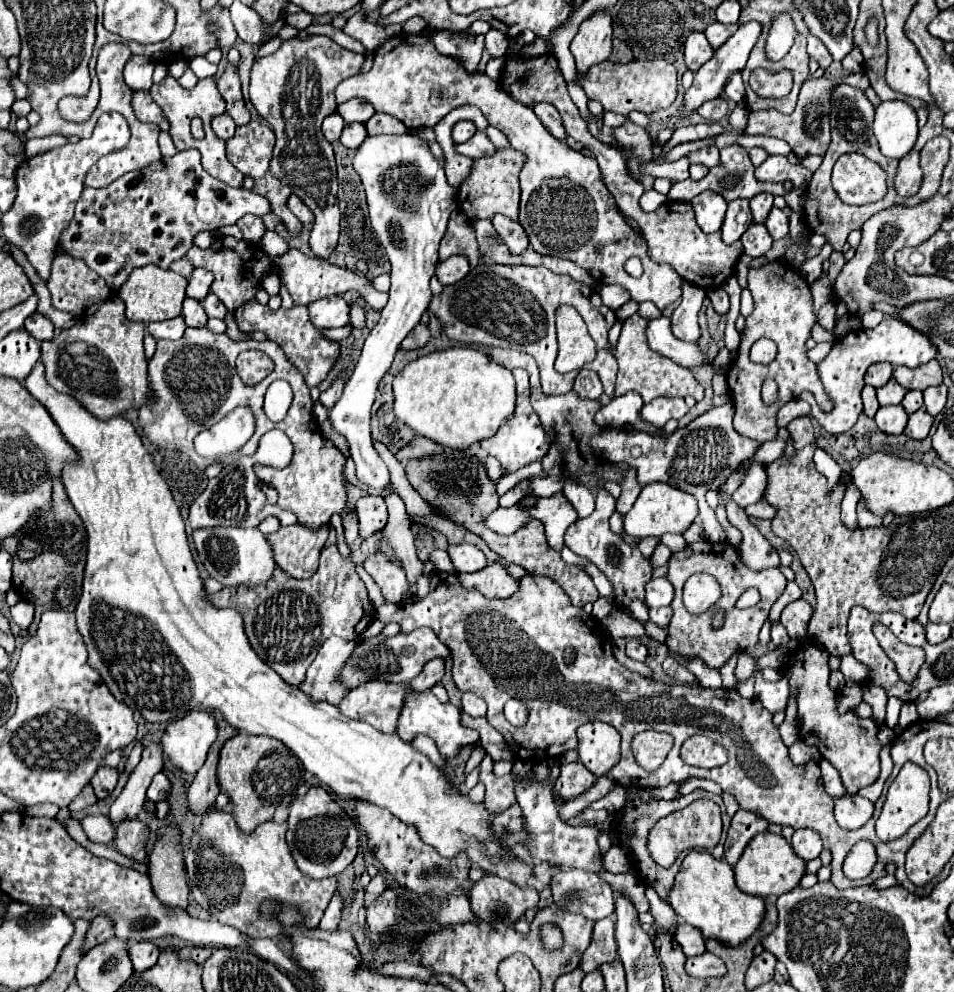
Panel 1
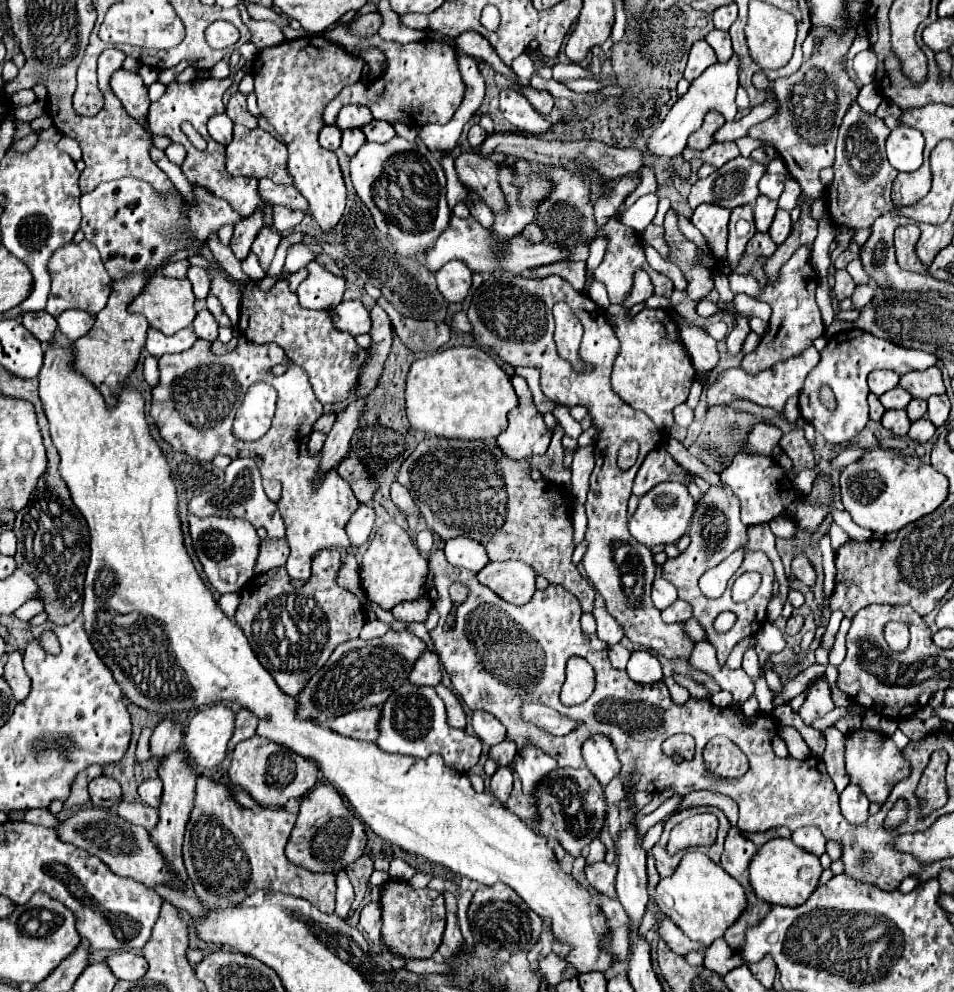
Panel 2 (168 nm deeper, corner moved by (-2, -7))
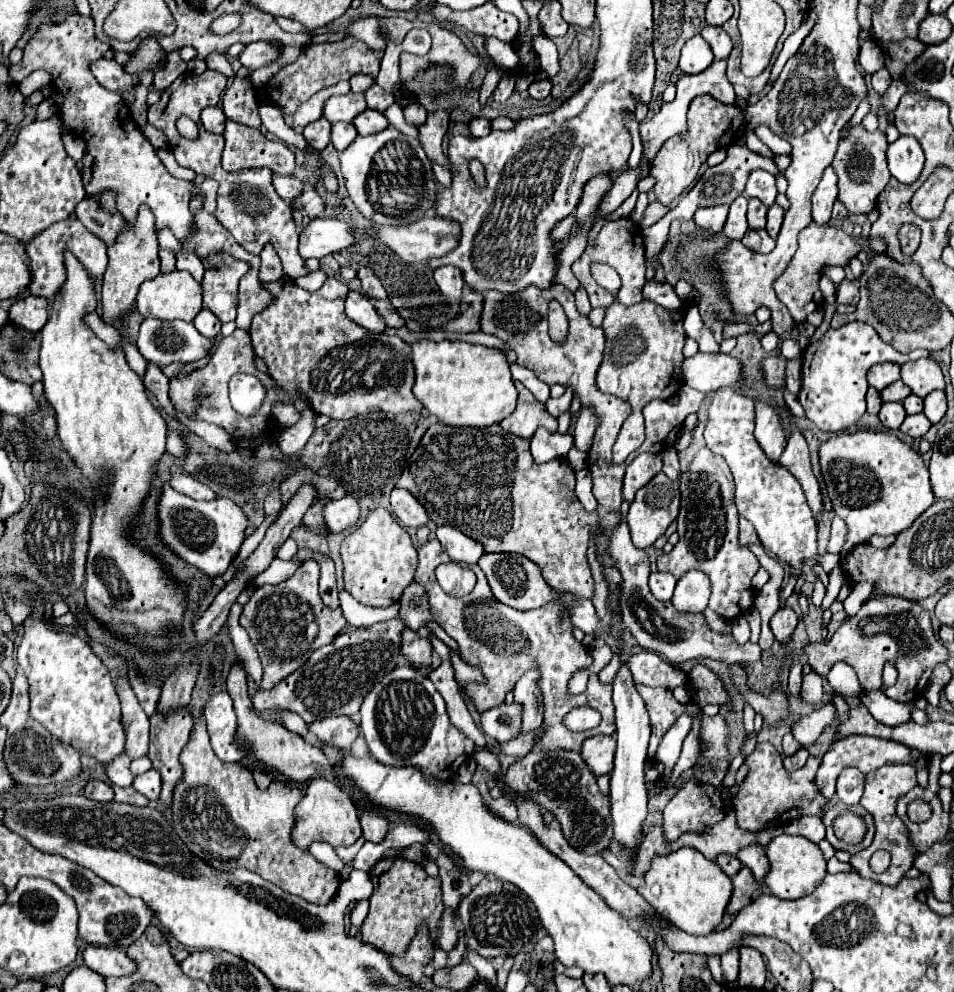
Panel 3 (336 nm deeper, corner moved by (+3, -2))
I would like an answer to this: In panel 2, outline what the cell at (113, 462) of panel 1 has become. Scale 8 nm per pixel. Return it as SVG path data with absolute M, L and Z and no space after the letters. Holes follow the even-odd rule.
M51 342L45 350L39 382L39 396L51 426L51 438L61 456L59 472L71 490L75 506L85 516L91 534L91 560L87 566L83 594L85 632L99 658L113 672L123 694L141 708L175 716L221 700L239 702L261 718L257 726L259 736L279 742L305 758L317 760L325 780L345 794L353 810L375 834L407 852L449 868L453 874L477 880L479 884L489 886L505 882L535 914L551 922L553 936L571 948L565 960L579 972L607 972L613 968L615 958L607 948L603 948L611 928L595 898L571 874L559 868L553 850L547 846L547 838L535 834L527 822L509 812L497 798L493 798L493 794L477 794L471 788L469 778L445 768L437 754L425 760L387 754L373 742L353 740L331 732L327 726L321 728L317 724L309 724L309 720L297 720L297 704L293 704L293 698L285 696L277 688L271 674L253 654L241 628L237 628L237 624L221 612L183 546L171 468L159 444L151 436L141 392L125 382L117 394L115 406L105 404L103 394L73 366L73 344L61 346L57 342Z

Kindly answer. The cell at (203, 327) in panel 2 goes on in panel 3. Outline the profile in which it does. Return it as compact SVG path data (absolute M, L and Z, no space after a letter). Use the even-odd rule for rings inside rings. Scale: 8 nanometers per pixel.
M202 309L198 315L196 315L196 319L194 319L194 327L204 335L204 337L208 337L208 339L214 339L218 333L220 333L220 321L218 321L218 317L210 311L210 309Z

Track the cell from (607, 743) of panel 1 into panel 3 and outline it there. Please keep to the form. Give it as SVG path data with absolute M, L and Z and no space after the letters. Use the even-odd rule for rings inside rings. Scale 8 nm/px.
M596 735L596 737L588 737L582 743L580 755L590 767L590 771L596 777L600 777L612 773L614 749L616 749L616 735Z

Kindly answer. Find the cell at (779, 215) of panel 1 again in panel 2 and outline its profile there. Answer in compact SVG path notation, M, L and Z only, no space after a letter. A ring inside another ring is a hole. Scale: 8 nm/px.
M777 210L775 220L773 220L771 228L769 228L769 234L771 234L775 244L783 244L785 242L785 238L791 234L791 218L789 218L787 210Z

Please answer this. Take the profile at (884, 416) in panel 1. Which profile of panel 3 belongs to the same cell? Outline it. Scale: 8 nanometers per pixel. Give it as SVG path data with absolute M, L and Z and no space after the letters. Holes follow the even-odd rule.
M900 401L898 403L882 403L878 417L888 429L898 429L900 423L904 421L904 417L906 417L906 411L904 411Z

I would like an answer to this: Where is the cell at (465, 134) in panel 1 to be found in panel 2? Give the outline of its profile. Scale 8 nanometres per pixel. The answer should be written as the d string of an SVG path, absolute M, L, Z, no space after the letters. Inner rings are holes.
M473 124L471 130L469 130L469 144L471 144L471 148L479 148L485 142L485 138L487 138L487 132L479 124Z

